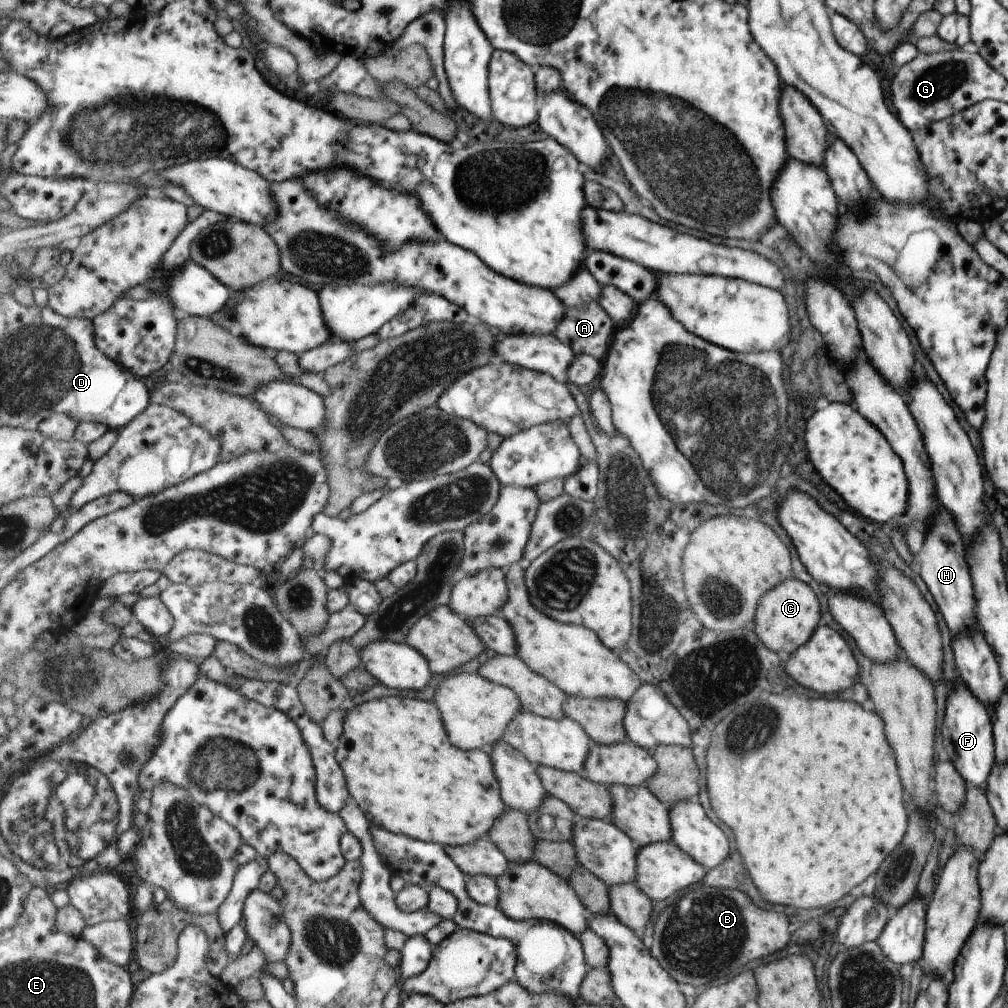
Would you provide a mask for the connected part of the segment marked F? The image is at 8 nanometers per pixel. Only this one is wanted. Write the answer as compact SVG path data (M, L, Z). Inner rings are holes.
M959 678L955 680L951 692L947 694L947 698L943 698L942 703L945 712L941 724L941 738L946 752L945 759L955 766L957 772L961 772L961 776L965 776L965 784L985 791L985 782L993 766L993 742L987 710Z

